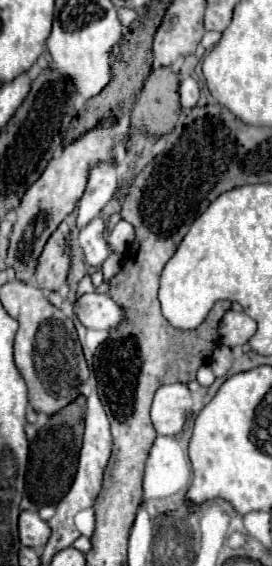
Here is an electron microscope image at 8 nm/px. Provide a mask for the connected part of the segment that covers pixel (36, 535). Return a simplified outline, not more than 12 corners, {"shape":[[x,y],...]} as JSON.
{"shape":[[20,512],[22,546],[42,550],[52,534],[36,512]]}

